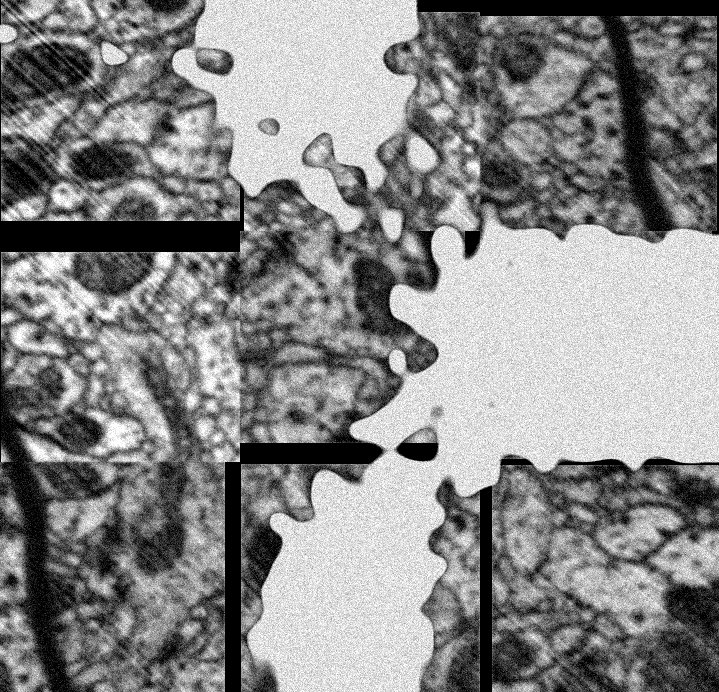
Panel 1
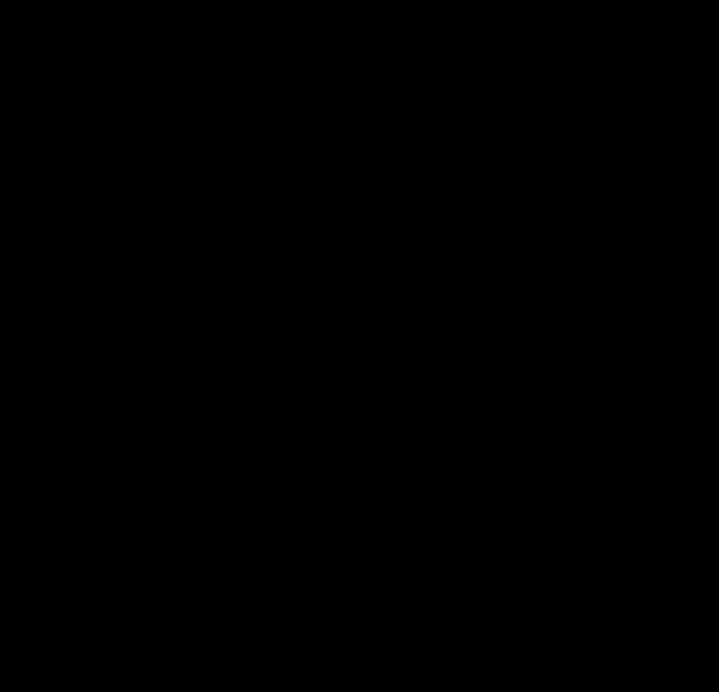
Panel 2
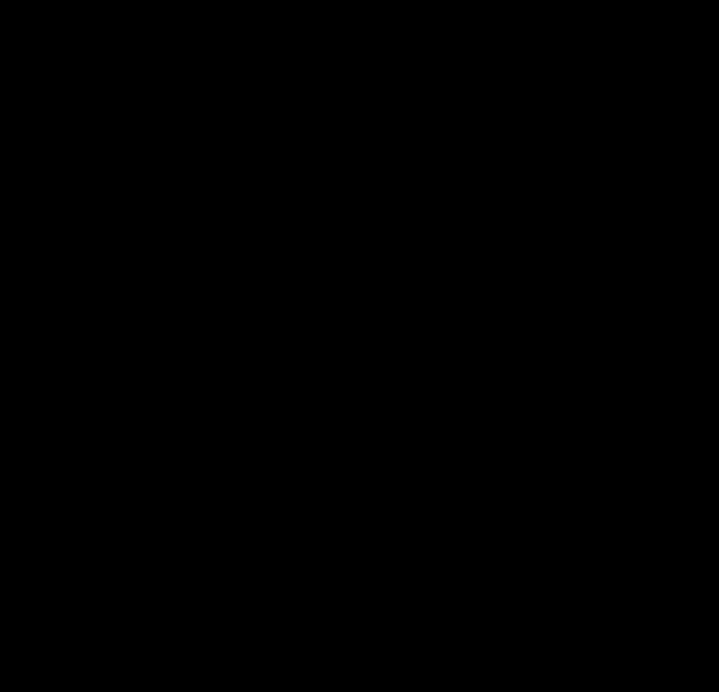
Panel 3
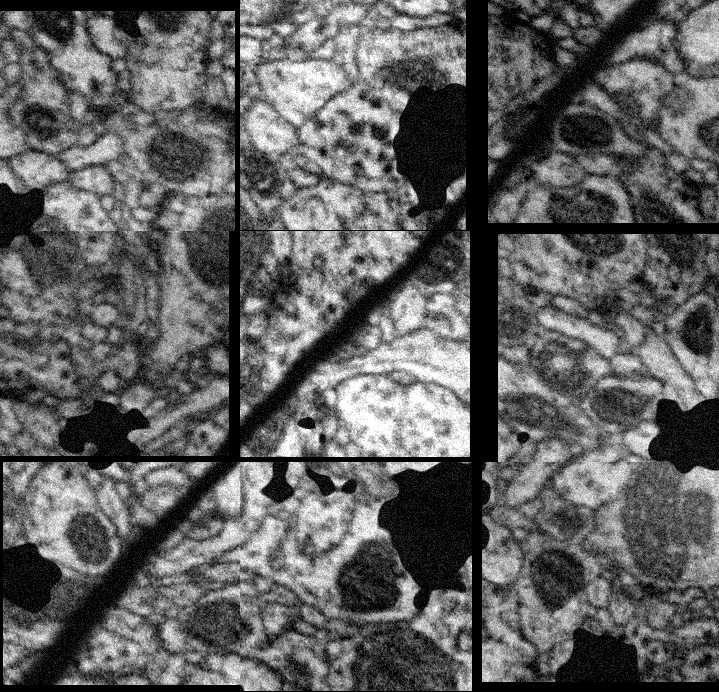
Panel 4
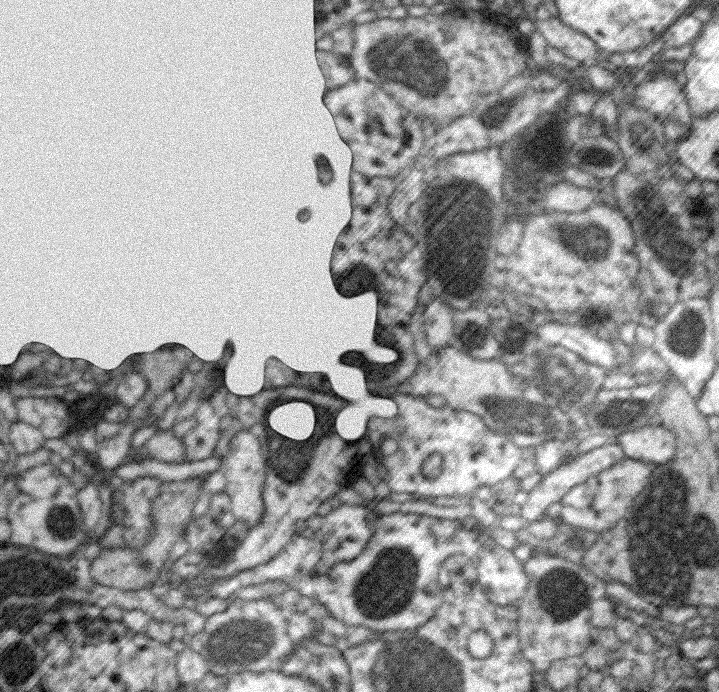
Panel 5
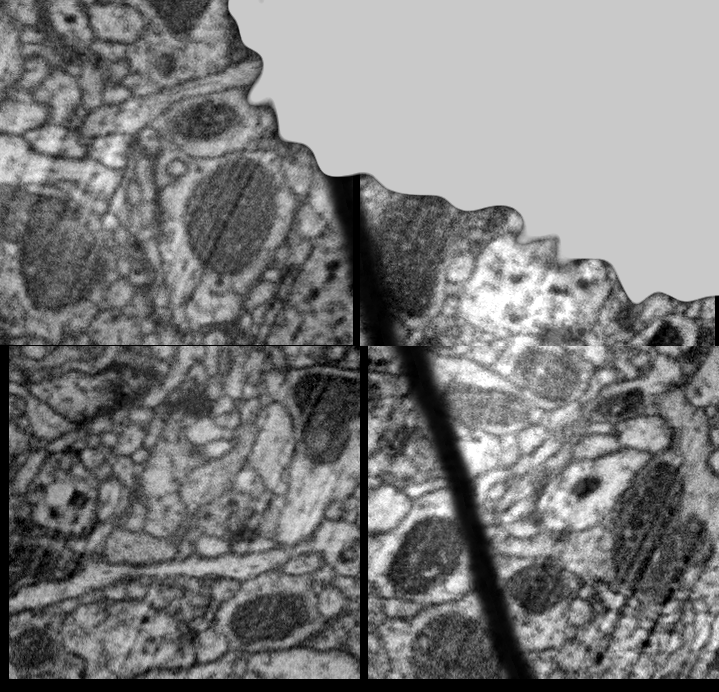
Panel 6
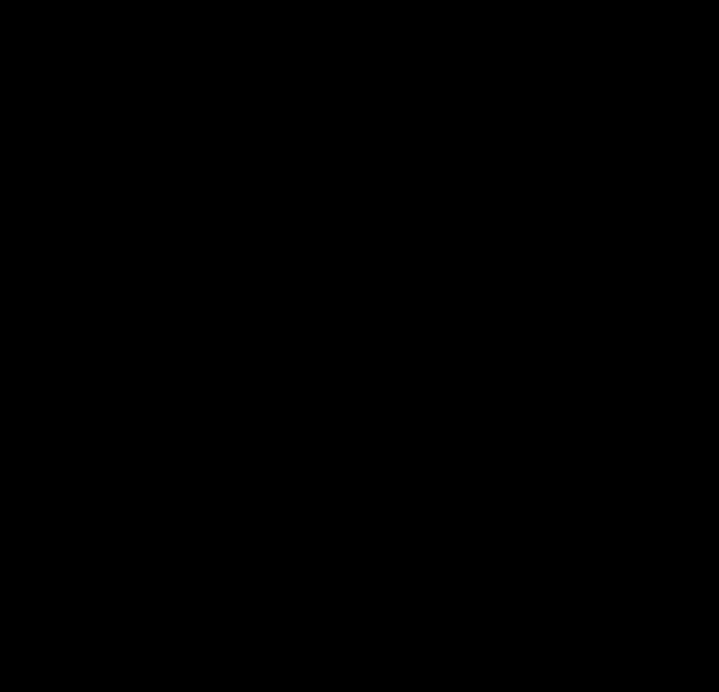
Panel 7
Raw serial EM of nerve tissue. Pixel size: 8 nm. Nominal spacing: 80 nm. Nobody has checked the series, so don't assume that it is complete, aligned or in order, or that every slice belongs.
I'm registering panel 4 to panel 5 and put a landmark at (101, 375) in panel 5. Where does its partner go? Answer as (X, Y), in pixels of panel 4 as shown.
(101, 380)

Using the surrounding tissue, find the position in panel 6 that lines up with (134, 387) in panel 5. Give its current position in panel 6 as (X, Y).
(162, 368)

